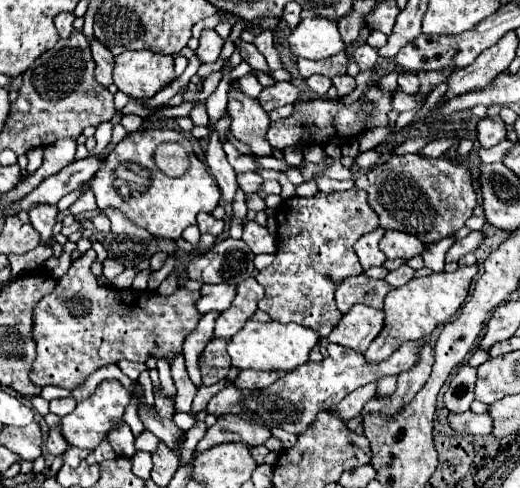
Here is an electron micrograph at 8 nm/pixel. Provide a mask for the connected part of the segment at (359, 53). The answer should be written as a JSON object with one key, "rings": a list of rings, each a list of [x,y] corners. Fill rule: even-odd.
{"rings":[[[360,45],[360,47],[354,49],[354,59],[356,59],[360,71],[368,71],[368,69],[374,69],[374,65],[380,59],[380,55],[378,55],[378,51],[374,47]]]}

